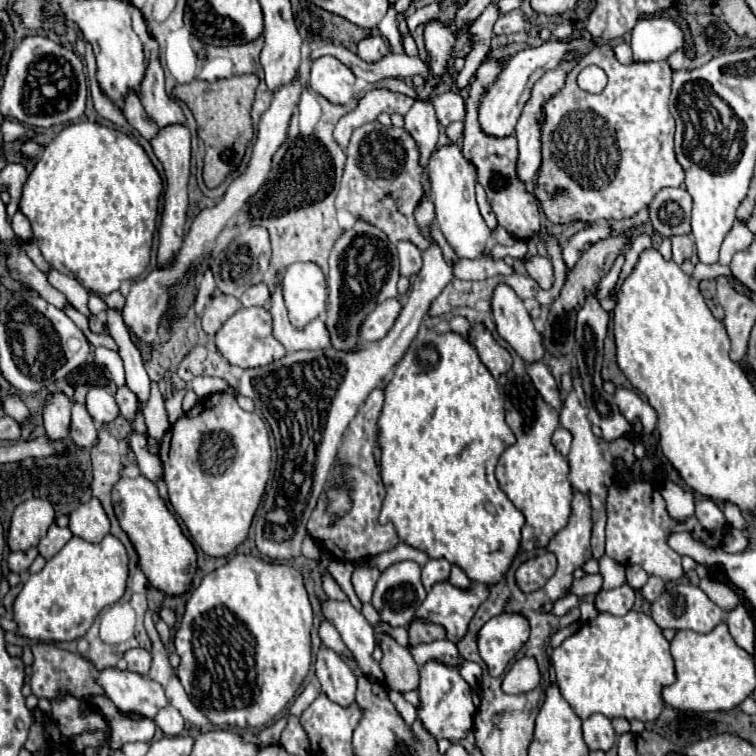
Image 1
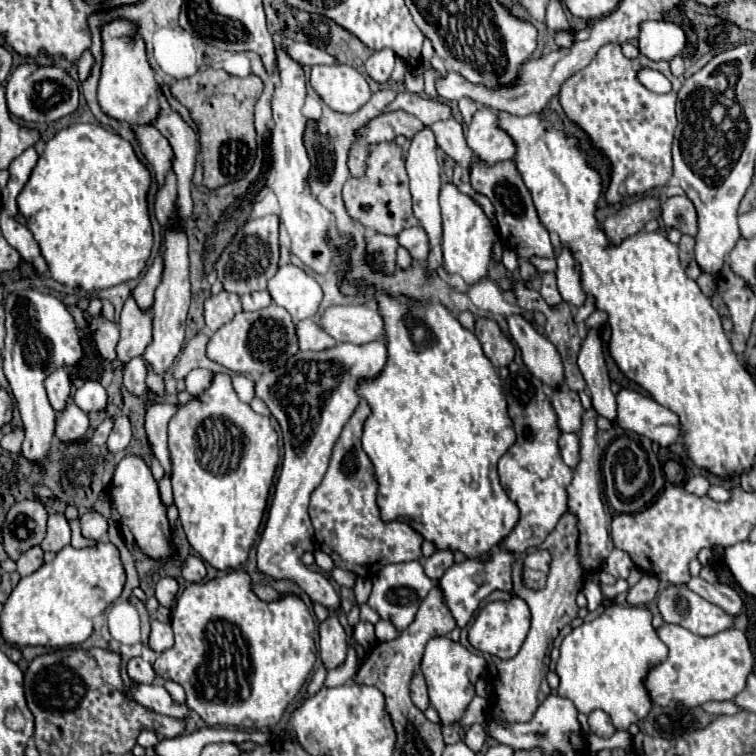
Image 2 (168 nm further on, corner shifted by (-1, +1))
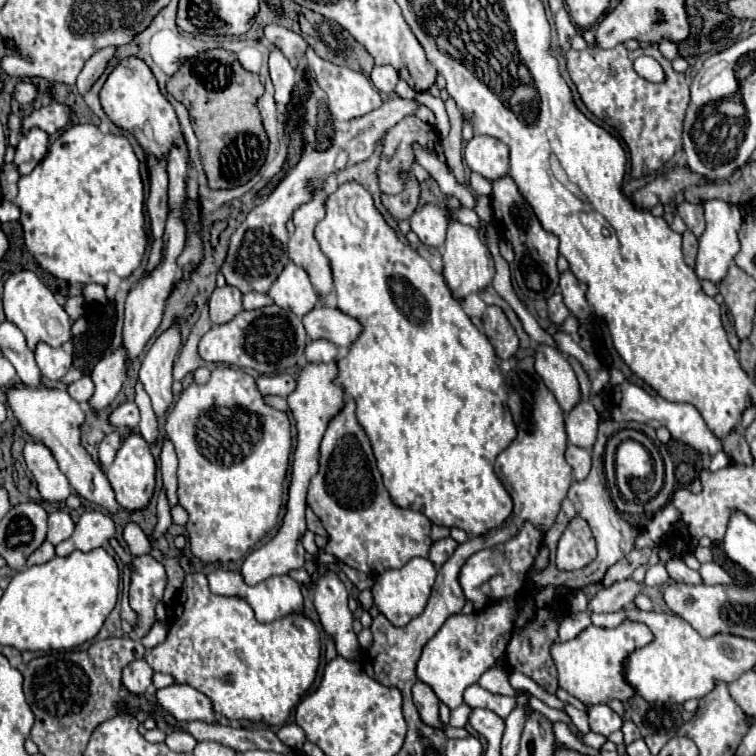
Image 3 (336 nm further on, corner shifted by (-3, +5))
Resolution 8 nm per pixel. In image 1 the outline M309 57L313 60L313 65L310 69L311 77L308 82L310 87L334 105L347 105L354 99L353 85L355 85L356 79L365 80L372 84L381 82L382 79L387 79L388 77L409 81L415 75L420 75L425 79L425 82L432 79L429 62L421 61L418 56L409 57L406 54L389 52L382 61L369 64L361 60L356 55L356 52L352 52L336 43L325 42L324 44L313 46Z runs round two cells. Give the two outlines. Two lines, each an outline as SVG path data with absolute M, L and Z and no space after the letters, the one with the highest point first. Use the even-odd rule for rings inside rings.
M332 42L315 45L309 53L309 57L312 60L317 60L317 58L326 55L333 56L347 65L357 79L365 80L372 84L381 82L382 79L387 79L388 77L409 81L415 75L420 75L425 79L425 82L432 79L429 62L421 61L418 56L409 57L406 54L389 52L382 61L369 64L361 60L356 55L356 52Z
M326 55L313 60L309 85L334 105L347 105L354 99L356 75L335 57Z

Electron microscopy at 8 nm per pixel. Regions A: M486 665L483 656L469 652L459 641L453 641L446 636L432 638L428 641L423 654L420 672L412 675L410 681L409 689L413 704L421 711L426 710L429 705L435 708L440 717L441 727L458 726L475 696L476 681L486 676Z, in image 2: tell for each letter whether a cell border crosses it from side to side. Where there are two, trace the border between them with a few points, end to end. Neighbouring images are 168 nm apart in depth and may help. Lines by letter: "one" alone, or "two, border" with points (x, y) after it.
A: two, border (420, 671), (425, 679), (430, 704)

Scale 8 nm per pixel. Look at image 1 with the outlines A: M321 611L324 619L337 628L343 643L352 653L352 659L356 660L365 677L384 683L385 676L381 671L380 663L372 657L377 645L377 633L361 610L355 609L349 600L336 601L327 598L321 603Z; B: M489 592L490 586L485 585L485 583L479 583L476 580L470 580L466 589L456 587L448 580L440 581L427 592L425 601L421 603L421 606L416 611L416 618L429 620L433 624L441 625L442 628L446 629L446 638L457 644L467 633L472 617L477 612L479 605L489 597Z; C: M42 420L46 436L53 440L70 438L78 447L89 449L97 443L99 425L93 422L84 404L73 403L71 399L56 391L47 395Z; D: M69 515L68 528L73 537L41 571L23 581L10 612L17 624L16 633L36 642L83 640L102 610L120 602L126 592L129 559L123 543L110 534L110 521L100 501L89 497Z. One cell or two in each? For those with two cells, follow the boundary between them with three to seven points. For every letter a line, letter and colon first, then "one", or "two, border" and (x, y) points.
A: one
B: one
C: two, border (74, 403), (70, 411), (69, 437)
D: two, border (109, 534), (106, 534), (96, 542), (90, 542), (80, 536), (73, 536)

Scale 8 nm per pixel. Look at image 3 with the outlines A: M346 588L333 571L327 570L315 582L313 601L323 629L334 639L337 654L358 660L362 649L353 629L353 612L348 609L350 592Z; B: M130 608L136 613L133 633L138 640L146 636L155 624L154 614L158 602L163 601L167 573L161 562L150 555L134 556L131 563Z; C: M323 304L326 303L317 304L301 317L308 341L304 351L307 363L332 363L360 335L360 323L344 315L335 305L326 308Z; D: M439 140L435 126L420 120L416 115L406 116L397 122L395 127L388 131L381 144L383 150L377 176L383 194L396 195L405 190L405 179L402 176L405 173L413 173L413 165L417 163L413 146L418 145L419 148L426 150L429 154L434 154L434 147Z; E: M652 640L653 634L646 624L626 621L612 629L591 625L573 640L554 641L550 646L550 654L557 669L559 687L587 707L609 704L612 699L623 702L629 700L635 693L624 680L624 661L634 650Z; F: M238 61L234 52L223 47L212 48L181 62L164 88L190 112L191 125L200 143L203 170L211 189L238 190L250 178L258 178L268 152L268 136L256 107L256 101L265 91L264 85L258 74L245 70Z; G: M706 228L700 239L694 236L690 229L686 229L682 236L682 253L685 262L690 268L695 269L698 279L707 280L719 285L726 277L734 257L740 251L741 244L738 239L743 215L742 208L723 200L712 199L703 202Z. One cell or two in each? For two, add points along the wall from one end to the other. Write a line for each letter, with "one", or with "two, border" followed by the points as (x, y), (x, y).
A: one
B: one
C: two, border (308, 342), (315, 339), (327, 339), (341, 352)
D: one
E: one
F: one
G: two, border (699, 239), (694, 260), (695, 268)

